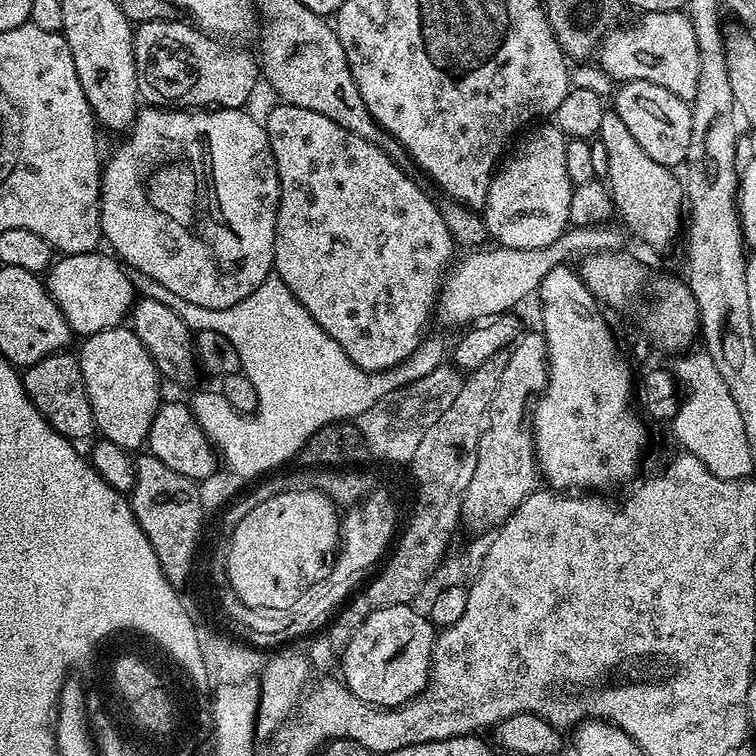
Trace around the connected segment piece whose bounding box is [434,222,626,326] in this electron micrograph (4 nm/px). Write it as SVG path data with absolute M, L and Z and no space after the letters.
M601 222L599 224L581 224L579 226L569 227L557 240L550 242L550 246L545 248L506 248L503 246L485 247L483 250L472 250L455 261L449 267L446 275L443 277L440 294L436 298L436 307L434 309L435 319L441 320L444 324L464 324L463 326L472 326L485 318L495 318L503 316L513 311L515 304L520 304L528 295L539 293L542 278L550 274L550 270L567 265L569 262L581 261L590 254L599 252L614 252L625 247L624 236L626 232L623 227Z

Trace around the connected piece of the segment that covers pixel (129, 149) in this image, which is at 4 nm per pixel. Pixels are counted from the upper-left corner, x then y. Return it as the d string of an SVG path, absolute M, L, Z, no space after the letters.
M144 106L137 111L136 121L132 123L130 131L127 133L124 145L113 154L112 157L107 157L106 163L102 168L102 175L100 178L100 230L106 244L109 244L111 251L129 269L137 268L142 270L142 274L150 274L150 278L155 278L157 282L162 282L162 286L167 286L174 294L178 294L178 298L186 298L186 302L194 302L194 306L206 306L210 310L218 310L226 306L234 306L234 302L242 302L242 298L247 296L257 295L261 291L260 288L264 284L264 279L269 275L273 275L274 269L272 263L274 262L274 234L276 233L276 215L278 214L278 206L280 205L280 183L278 182L278 174L276 173L276 163L274 162L274 154L270 150L270 142L268 135L264 129L263 123L259 119L248 113L248 110L241 110L238 108L217 108L215 110L173 110L170 108L154 108L151 106Z

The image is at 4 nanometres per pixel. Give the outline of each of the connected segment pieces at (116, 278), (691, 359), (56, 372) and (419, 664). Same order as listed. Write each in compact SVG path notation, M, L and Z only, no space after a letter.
M97 250L73 256L61 255L46 273L48 292L54 298L58 310L62 310L73 333L80 338L98 334L104 328L121 327L125 323L126 317L131 313L132 305L138 296L136 289L132 287L125 265L115 255L103 256L102 253L103 251Z
M689 351L681 355L674 367L674 375L682 389L683 396L676 409L676 416L670 421L670 428L676 435L679 447L694 454L710 474L727 480L743 480L751 477L754 457L750 454L750 442L746 438L746 426L742 424L742 413L730 394L714 358L708 351Z
M67 351L55 352L38 362L27 365L22 372L24 389L30 402L38 406L42 418L46 418L46 422L50 422L50 426L54 426L58 434L73 442L88 439L91 441L97 435L94 410L86 394L79 359L75 355L68 355Z
M399 604L374 610L354 630L354 638L342 650L342 682L354 695L376 708L400 708L419 696L428 684L437 633L427 615L414 609L412 604Z

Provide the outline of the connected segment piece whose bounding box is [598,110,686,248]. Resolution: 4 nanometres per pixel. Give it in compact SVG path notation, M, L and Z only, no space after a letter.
M606 110L602 114L602 126L600 127L600 135L599 140L603 143L604 149L606 149L607 153L607 165L609 166L609 172L606 177L606 188L607 191L610 193L610 204L611 207L614 209L614 212L617 212L618 215L621 216L624 221L622 221L623 227L627 229L629 233L632 232L634 235L637 236L638 239L641 240L644 244L649 244L652 248L668 248L671 246L672 243L676 240L676 235L681 235L682 226L680 230L680 215L685 215L686 212L686 193L684 190L684 186L681 180L681 177L676 177L677 174L673 169L667 168L666 166L662 166L658 162L654 162L654 158L650 158L650 154L646 154L646 150L642 150L642 146L638 146L638 141L634 138L634 134L630 134L630 130L622 122L622 118L618 118L618 114L615 110Z

